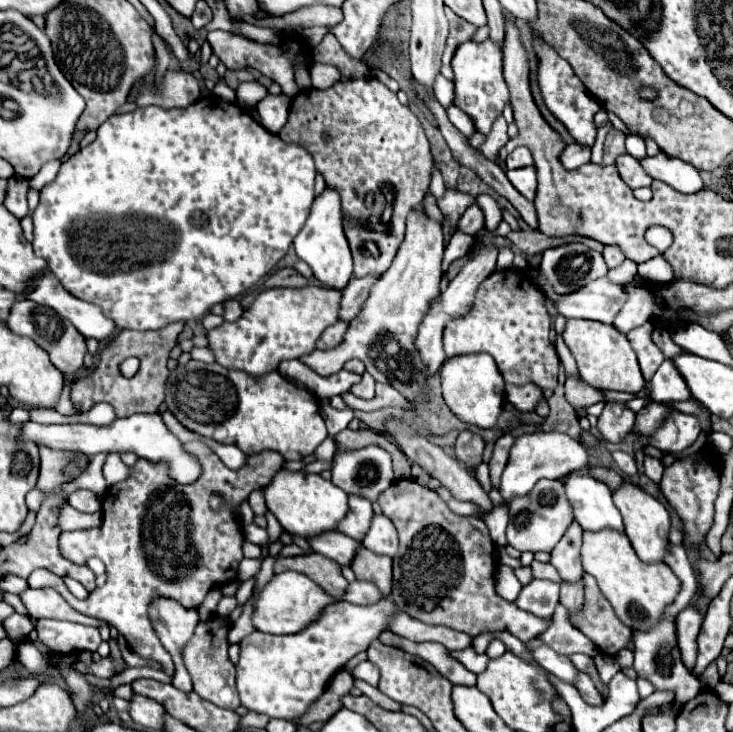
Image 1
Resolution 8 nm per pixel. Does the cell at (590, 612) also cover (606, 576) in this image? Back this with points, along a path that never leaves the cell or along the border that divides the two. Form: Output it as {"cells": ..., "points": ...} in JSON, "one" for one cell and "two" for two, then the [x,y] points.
{"cells":"two","points":[[585,575],[592,575],[597,580],[601,593],[611,604],[618,620],[632,630]]}

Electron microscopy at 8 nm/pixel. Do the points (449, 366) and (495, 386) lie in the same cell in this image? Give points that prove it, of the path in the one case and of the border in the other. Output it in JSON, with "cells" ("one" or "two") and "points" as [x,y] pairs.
{"cells":"one","points":[[467,375],[497,382]]}

